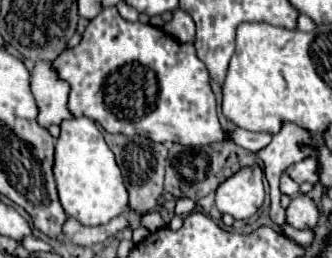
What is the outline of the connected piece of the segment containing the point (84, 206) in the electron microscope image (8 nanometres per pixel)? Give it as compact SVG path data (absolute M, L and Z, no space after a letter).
M85 118L61 122L61 136L55 144L53 176L57 192L67 216L77 218L85 226L107 224L109 220L129 212L129 192L113 152L105 144L97 124Z

